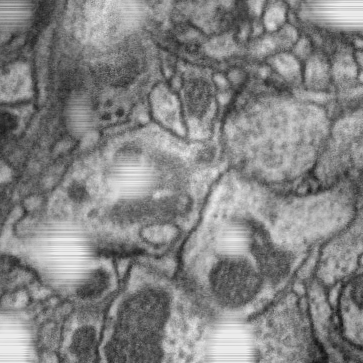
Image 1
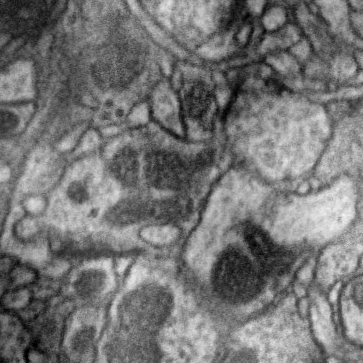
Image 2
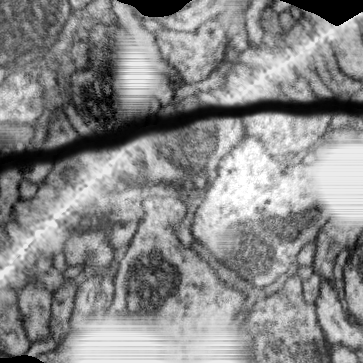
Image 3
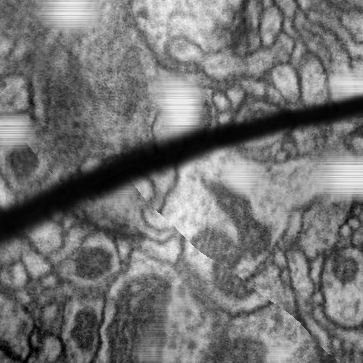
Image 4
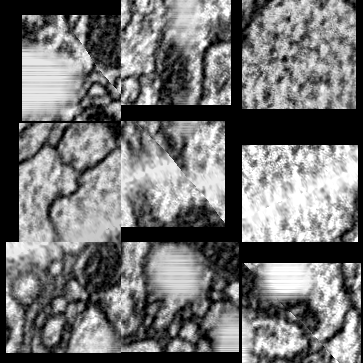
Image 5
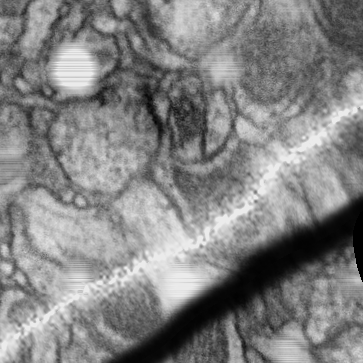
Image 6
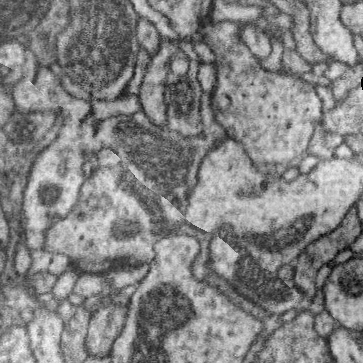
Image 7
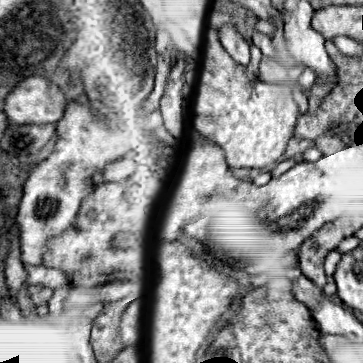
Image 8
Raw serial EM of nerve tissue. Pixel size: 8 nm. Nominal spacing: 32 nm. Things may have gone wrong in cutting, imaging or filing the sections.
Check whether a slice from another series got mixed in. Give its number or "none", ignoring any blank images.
5

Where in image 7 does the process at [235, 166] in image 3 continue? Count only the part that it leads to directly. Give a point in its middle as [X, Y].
[242, 225]

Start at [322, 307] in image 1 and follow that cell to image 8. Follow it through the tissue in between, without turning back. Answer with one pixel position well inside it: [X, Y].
[332, 319]

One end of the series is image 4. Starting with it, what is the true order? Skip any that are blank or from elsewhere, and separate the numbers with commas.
4, 1, 2, 6, 3, 7, 8

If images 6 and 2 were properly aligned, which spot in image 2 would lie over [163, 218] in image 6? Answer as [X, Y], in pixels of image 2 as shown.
[226, 196]

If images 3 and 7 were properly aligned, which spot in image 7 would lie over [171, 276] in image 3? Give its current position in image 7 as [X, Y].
[181, 309]

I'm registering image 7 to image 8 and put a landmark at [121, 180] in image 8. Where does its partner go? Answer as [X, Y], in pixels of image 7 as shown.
[115, 166]

